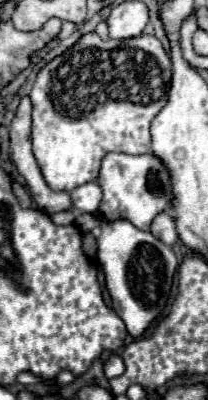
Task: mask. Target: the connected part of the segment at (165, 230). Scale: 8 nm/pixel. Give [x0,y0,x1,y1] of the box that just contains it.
[151,212,177,246]

